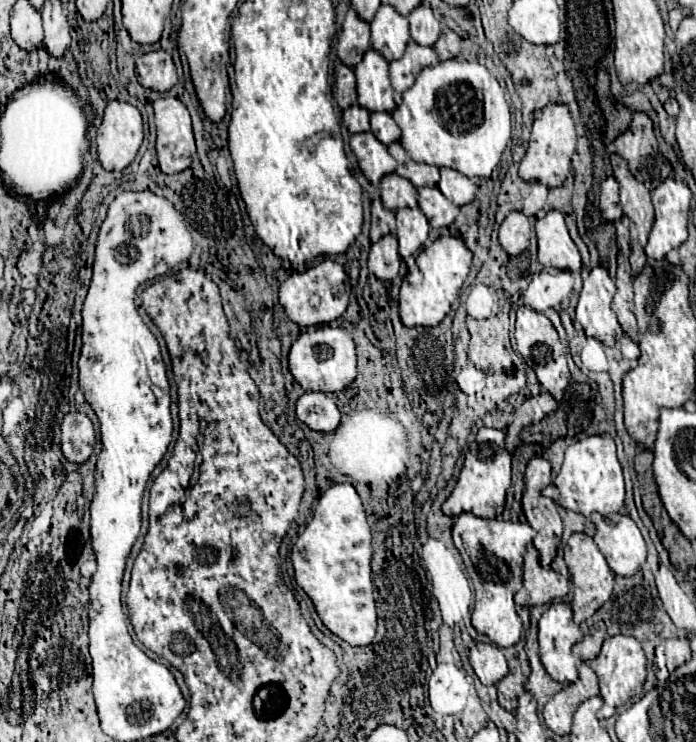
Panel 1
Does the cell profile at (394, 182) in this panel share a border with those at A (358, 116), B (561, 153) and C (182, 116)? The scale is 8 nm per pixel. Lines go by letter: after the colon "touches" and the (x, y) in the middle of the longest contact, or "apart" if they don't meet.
A: apart
B: apart
C: apart

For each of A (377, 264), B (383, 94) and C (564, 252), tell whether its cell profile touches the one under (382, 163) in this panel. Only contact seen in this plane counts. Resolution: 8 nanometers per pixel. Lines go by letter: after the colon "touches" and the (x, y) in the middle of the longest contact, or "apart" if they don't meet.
A: apart
B: apart
C: apart

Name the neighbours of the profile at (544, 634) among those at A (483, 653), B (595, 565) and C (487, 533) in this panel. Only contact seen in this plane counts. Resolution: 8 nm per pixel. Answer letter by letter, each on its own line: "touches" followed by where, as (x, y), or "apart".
A: apart
B: touches (572, 615)
C: apart

